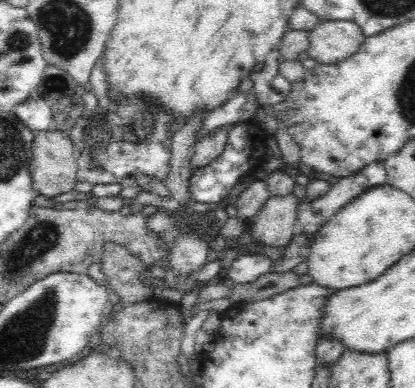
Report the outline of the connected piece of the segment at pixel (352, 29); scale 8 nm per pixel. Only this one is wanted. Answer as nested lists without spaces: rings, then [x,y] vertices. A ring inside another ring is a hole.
[[[320,21],[309,30],[306,56],[317,63],[335,64],[359,52],[366,36],[351,21]]]

